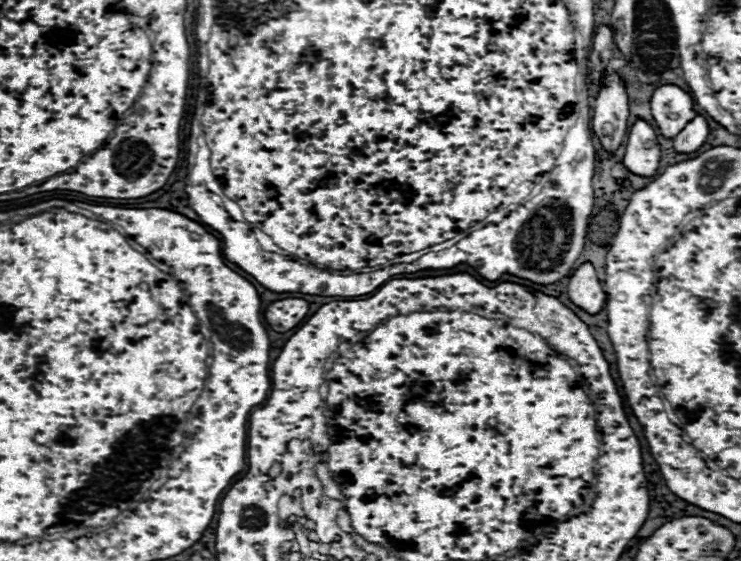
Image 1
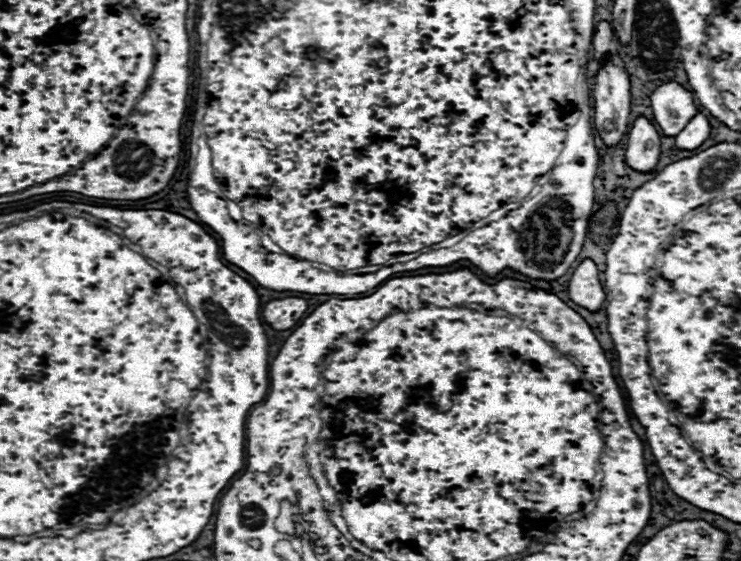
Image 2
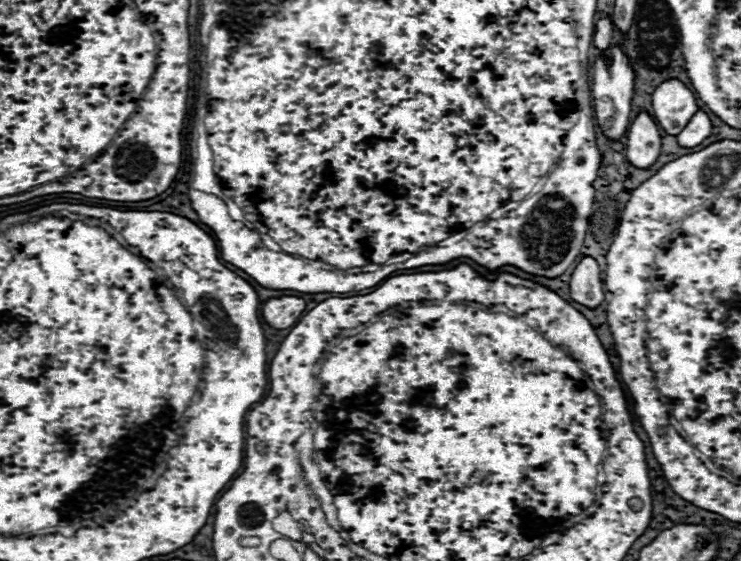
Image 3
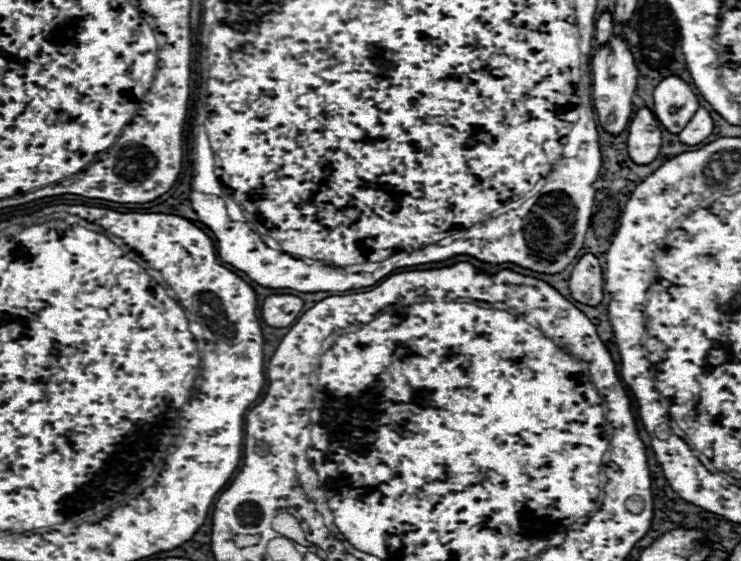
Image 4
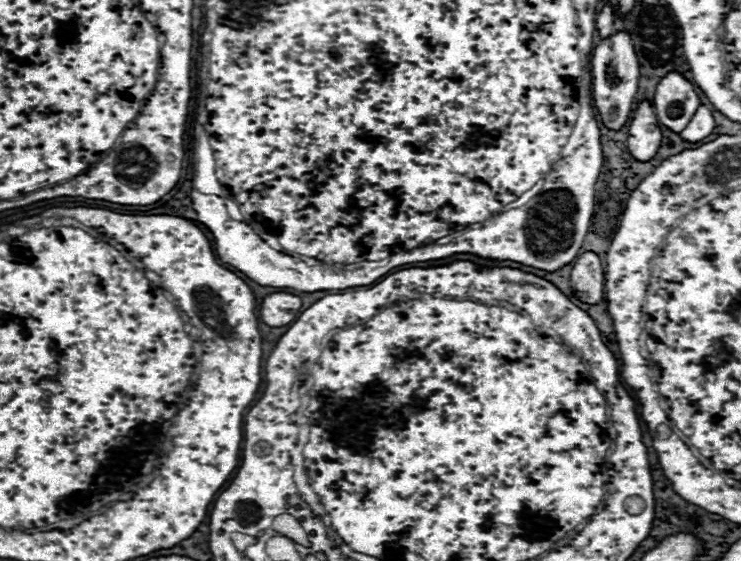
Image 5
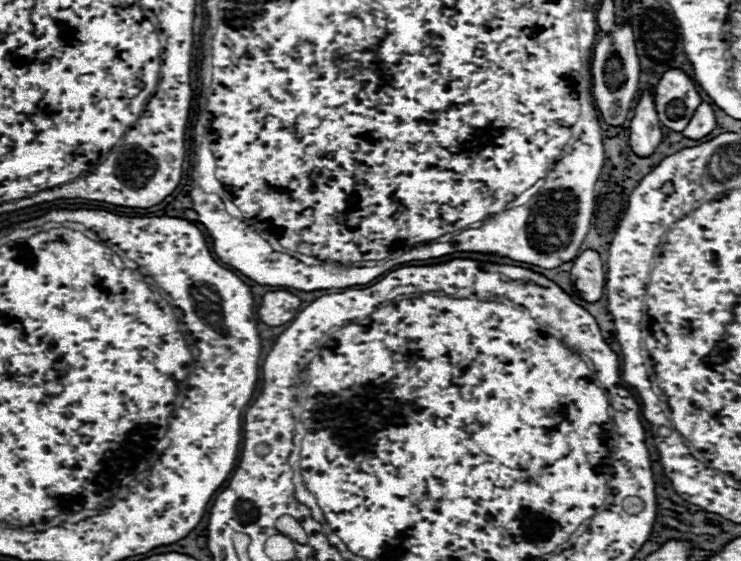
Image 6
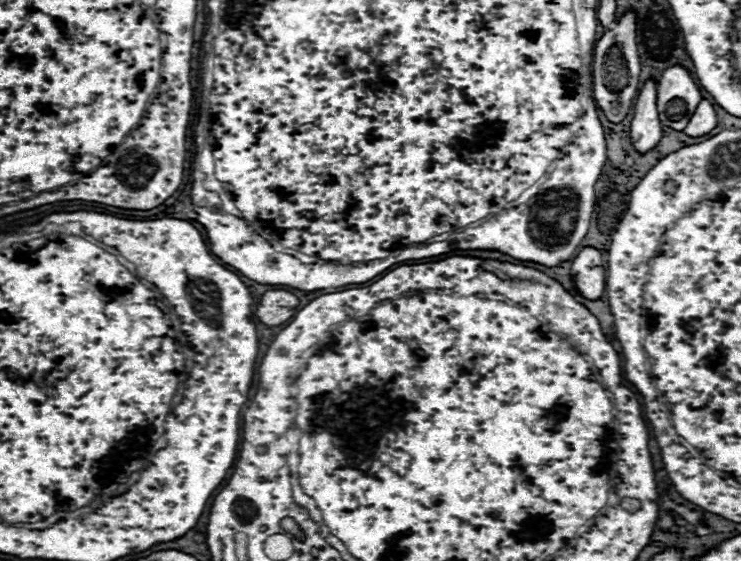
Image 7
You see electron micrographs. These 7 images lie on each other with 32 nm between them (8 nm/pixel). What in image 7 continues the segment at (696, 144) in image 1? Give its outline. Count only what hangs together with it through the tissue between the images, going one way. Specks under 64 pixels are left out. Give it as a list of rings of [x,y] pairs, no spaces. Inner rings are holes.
[[[702,100],[702,102],[698,104],[694,116],[690,118],[688,126],[684,128],[684,134],[692,136],[692,138],[698,138],[698,136],[708,134],[714,126],[716,126],[716,112],[714,112],[714,106],[712,106],[708,100]]]

